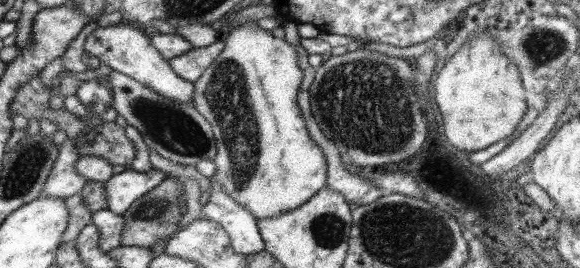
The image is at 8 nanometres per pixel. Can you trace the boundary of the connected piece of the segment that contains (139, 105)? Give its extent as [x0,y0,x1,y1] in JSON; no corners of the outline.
[106,70,217,167]

